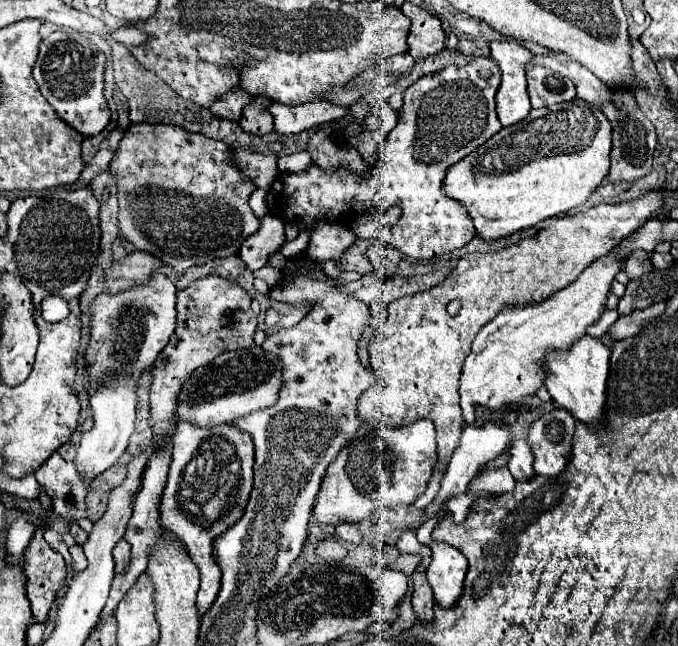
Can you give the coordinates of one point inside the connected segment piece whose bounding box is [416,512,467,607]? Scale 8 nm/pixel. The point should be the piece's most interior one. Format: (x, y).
(448, 566)

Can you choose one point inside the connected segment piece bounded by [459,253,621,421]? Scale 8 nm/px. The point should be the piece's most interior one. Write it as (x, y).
(503, 366)

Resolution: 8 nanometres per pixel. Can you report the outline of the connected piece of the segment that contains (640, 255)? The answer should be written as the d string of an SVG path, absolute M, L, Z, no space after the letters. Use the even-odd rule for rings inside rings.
M633 251L631 257L625 261L625 271L629 279L639 279L643 273L651 271L653 265L649 263L649 253L647 251Z

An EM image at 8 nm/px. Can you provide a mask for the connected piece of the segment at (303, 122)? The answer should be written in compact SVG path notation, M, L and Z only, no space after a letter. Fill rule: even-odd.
M311 101L303 105L271 105L269 107L273 119L275 119L275 131L283 135L301 133L305 129L311 129L315 125L331 123L335 119L345 117L349 107L337 107L325 101Z

